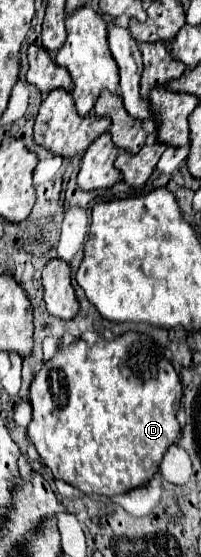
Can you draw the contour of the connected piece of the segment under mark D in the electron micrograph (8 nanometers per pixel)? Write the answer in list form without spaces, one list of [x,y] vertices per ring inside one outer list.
[[[126,332],[114,340],[98,338],[92,346],[86,340],[76,340],[44,362],[30,384],[34,412],[28,424],[28,438],[56,480],[64,480],[88,496],[100,494],[112,498],[146,486],[158,474],[164,452],[176,442],[180,432],[176,420],[180,398],[180,376],[166,358],[166,350],[150,336]]]

